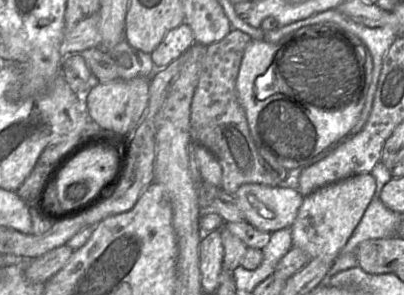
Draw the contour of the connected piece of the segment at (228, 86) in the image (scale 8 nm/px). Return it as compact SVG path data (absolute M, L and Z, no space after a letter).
M233 29L223 39L206 47L199 81L191 103L191 142L208 149L222 168L221 188L233 195L244 184L276 186L278 183L265 170L251 136L245 111L236 91L241 61L252 38Z

